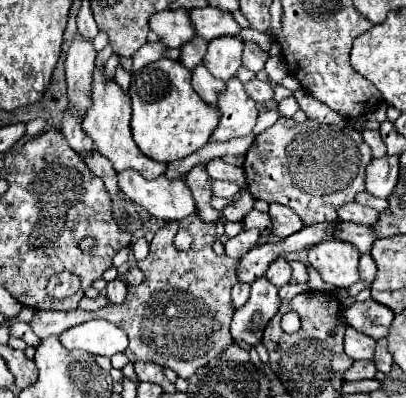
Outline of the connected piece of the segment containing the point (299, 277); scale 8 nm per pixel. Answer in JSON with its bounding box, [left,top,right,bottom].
[289,262,307,284]

